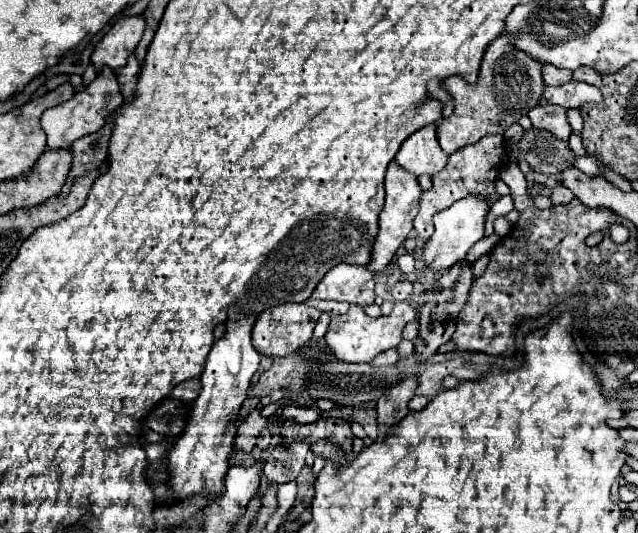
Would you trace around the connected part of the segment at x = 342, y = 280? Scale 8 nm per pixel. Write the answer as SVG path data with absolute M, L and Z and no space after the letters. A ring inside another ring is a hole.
M339 264L325 274L317 284L313 298L315 300L337 300L349 302L355 306L369 306L375 300L373 294L373 274L363 266Z

